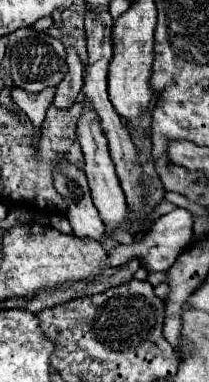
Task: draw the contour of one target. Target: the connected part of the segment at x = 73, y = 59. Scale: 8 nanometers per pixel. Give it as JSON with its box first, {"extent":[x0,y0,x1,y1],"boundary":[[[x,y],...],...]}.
{"extent":[54,46,84,108],"boundary":[[[68,46],[66,48],[66,60],[68,60],[68,72],[64,76],[64,80],[58,84],[56,88],[56,96],[54,96],[54,106],[58,108],[68,108],[70,104],[74,104],[80,94],[82,88],[82,74],[84,74],[84,64],[80,60],[80,54],[76,48]]]}

